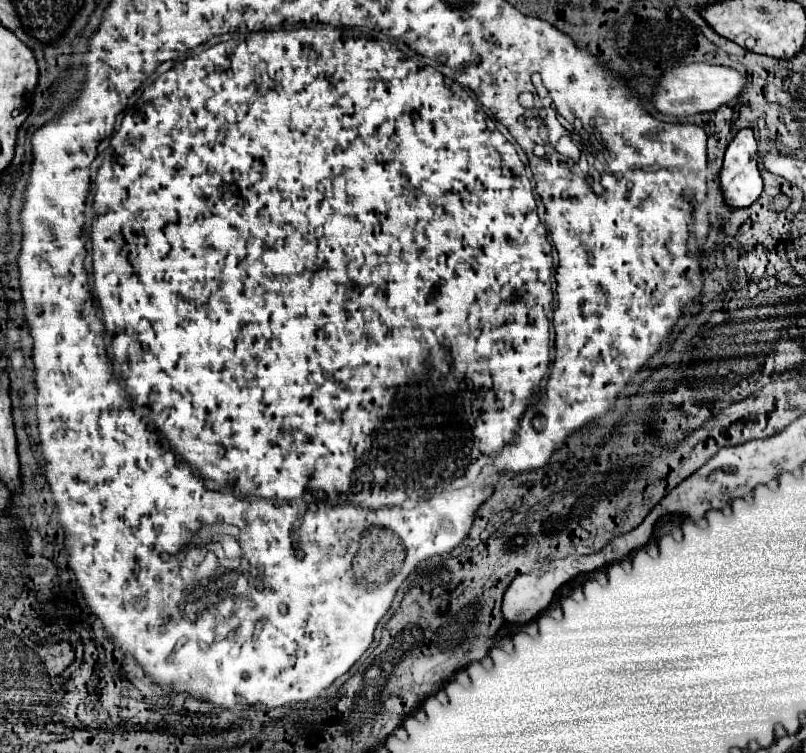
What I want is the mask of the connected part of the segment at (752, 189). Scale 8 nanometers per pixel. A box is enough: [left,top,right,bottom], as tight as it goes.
[721,128,763,208]

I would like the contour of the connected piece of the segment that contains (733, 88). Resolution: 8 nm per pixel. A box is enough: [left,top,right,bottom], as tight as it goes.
[655,64,747,116]

